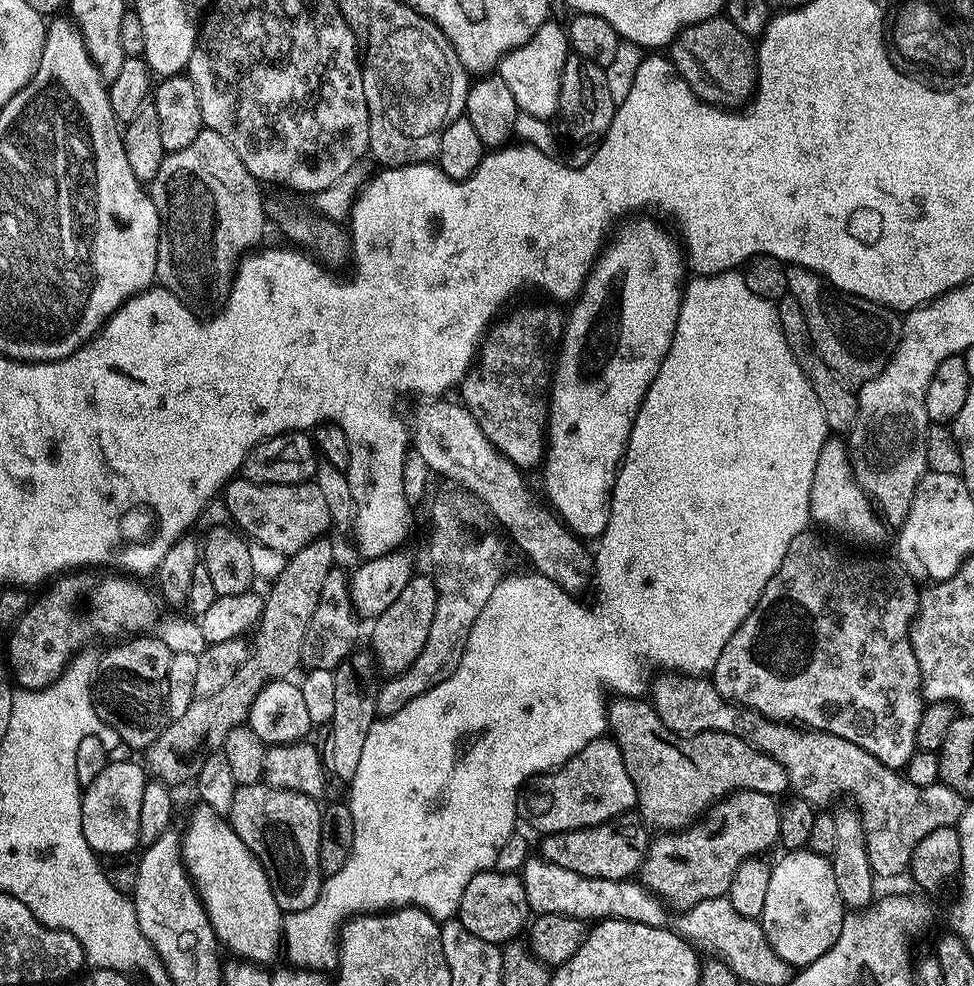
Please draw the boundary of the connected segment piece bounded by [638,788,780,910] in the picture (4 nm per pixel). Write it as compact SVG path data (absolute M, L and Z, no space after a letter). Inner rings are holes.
M741 788L739 792L730 792L723 800L716 801L707 812L703 813L687 828L668 830L651 841L644 865L638 873L639 883L649 892L660 898L669 909L687 910L698 906L698 902L706 902L706 898L726 896L730 890L730 882L734 882L734 870L742 866L742 862L764 854L767 848L776 848L778 834L778 814L780 804L777 797L762 794L758 790Z

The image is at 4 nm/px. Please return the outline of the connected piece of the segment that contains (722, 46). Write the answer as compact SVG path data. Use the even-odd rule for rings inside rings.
M719 15L683 28L670 45L670 59L698 99L725 110L736 110L747 105L756 90L756 49L753 37L742 34L734 22Z

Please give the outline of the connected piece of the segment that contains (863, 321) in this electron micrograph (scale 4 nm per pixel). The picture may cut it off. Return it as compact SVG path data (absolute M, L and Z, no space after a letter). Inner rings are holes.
M790 264L787 270L788 295L798 298L798 306L802 306L802 314L806 314L812 345L826 366L849 386L870 382L870 378L884 369L898 346L901 317L884 304L843 292L809 268Z

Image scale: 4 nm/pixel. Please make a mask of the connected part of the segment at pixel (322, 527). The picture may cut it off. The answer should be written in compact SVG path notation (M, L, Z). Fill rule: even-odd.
M233 478L224 486L223 499L232 515L231 523L245 537L272 552L284 552L285 557L292 556L302 550L302 546L321 539L327 533L324 531L333 527L330 509L326 507L322 490L318 490L314 482L259 484L243 478Z

